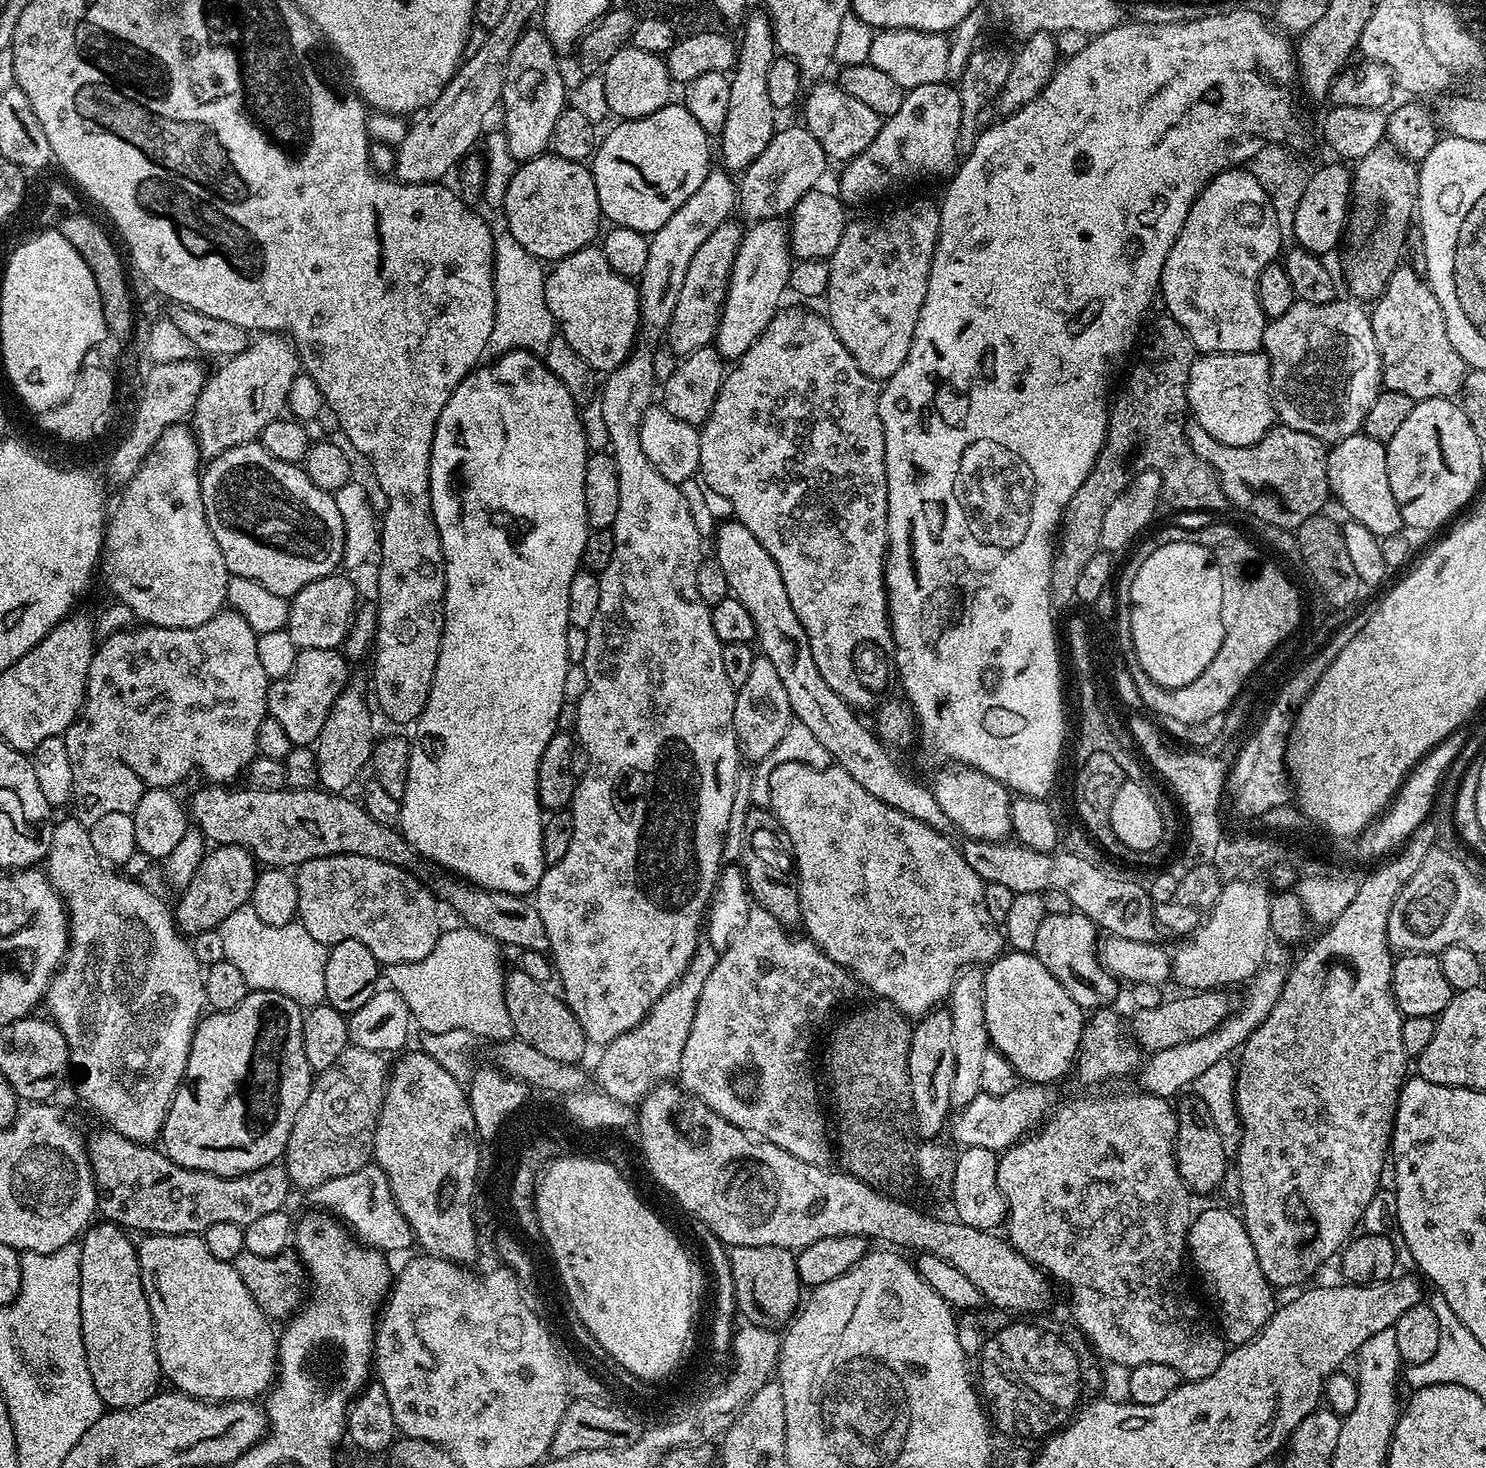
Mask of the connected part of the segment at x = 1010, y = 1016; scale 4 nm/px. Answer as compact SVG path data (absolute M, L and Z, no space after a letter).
M1007 951L996 958L984 974L984 1009L991 1047L1001 1053L1012 1064L1021 1081L1030 1084L1052 1086L1068 1071L1073 1071L1080 1052L1080 1039L1084 1037L1085 1009L1078 1007L1074 998L1042 966L1042 962L1031 952Z

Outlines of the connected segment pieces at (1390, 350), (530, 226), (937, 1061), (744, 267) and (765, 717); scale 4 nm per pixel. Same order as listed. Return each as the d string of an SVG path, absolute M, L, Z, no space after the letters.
M1407 262L1397 266L1394 274L1390 274L1390 282L1386 282L1386 290L1379 300L1375 301L1373 308L1376 309L1371 309L1370 312L1374 338L1378 342L1384 371L1383 387L1390 392L1406 394L1414 402L1439 396L1452 398L1464 387L1466 365L1462 354L1454 350L1454 342L1450 342L1450 334L1446 330L1446 316L1442 314L1442 306L1438 306L1434 290L1428 285L1427 279L1417 272Z
M555 154L523 161L505 192L502 215L508 224L508 232L518 238L518 246L541 262L562 260L589 247L602 225L598 190L594 186L591 167Z
M933 1010L928 1013L928 1015L921 1017L915 1021L914 1027L912 1029L912 1041L910 1042L910 1094L912 1095L912 1114L911 1119L914 1121L914 1132L917 1137L921 1136L919 1139L921 1141L935 1141L940 1135L939 1132L945 1131L946 1123L950 1118L950 1111L952 1105L952 1099L950 1098L950 1085L954 1082L954 1042L950 1038L952 1032L952 1027L950 1027L950 1020L952 1018L951 1012L947 1010Z
M783 219L758 220L747 227L740 237L714 339L716 351L728 362L735 362L742 354L746 354L746 350L750 350L753 342L764 333L766 326L770 326L780 311L780 299L784 292L789 291L788 279L794 263L790 251L790 232Z
M760 654L755 657L746 682L736 688L734 702L734 726L740 750L752 760L764 760L788 736L788 727L794 724L790 698L786 698L786 686L774 670L774 662Z

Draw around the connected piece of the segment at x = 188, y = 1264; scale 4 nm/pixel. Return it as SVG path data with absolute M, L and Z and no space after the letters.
M148 1234L141 1240L135 1245L136 1257L156 1326L156 1357L163 1379L175 1391L209 1402L252 1402L259 1392L267 1393L278 1372L278 1338L235 1267L214 1258L200 1234Z

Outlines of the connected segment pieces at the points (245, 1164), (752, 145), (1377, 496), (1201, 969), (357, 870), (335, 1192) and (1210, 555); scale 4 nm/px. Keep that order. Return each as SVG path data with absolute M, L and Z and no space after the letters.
M249 991L248 996L242 998L242 1002L238 1002L238 1006L234 1006L234 1010L212 1012L199 1021L190 1046L184 1079L180 1081L178 1090L170 1102L170 1110L166 1114L166 1122L162 1133L162 1141L164 1140L162 1151L165 1156L171 1158L178 1166L189 1168L190 1170L198 1170L199 1172L209 1172L215 1176L241 1176L247 1172L258 1170L267 1164L275 1164L284 1155L287 1139L290 1138L291 1127L294 1126L298 1112L301 1110L302 1104L306 1102L307 1095L311 1092L313 1079L313 1068L310 1066L310 1062L307 1061L306 1052L303 1050L301 1005L277 992Z
M767 15L751 16L743 21L744 33L738 36L736 66L730 76L730 107L726 110L726 126L718 137L723 167L732 174L743 173L750 167L758 154L766 150L772 133L778 128L778 112L770 102L770 88L766 86L770 66L778 55L776 35L772 33L772 21Z
M1357 434L1331 445L1328 486L1334 500L1344 507L1345 517L1362 522L1370 534L1383 538L1397 535L1404 528L1404 519L1390 491L1390 474L1386 474L1386 447L1374 442L1374 438Z
M1241 878L1227 881L1223 885L1218 902L1212 907L1207 918L1172 956L1172 975L1175 983L1180 983L1184 990L1224 990L1227 984L1241 985L1265 963L1264 955L1268 952L1270 941L1270 892L1263 888L1256 878Z
M323 856L307 860L295 873L298 892L299 923L318 942L331 946L343 940L357 940L374 954L381 965L418 962L434 950L440 941L442 925L436 913L436 900L432 892L405 868L371 860L365 856Z
M375 1162L364 1164L354 1173L334 1177L332 1180L318 1185L311 1189L310 1196L316 1203L313 1205L319 1206L331 1213L333 1217L339 1218L361 1241L367 1242L373 1249L379 1250L381 1253L393 1254L392 1252L400 1252L403 1248L413 1247L412 1228L406 1222L400 1209L396 1207L396 1199L390 1190L386 1174Z
M1195 539L1180 542L1170 542L1166 546L1158 546L1158 550L1154 550L1154 554L1150 558L1146 558L1143 566L1138 566L1138 574L1136 576L1136 588L1132 588L1132 605L1130 622L1132 623L1134 650L1137 652L1138 660L1146 674L1150 674L1150 678L1160 686L1166 689L1176 689L1192 684L1199 675L1203 673L1212 660L1212 656L1217 654L1218 648L1223 642L1223 626L1222 626L1222 578L1224 575L1220 573L1220 565L1217 557L1214 555L1213 549L1196 543Z

